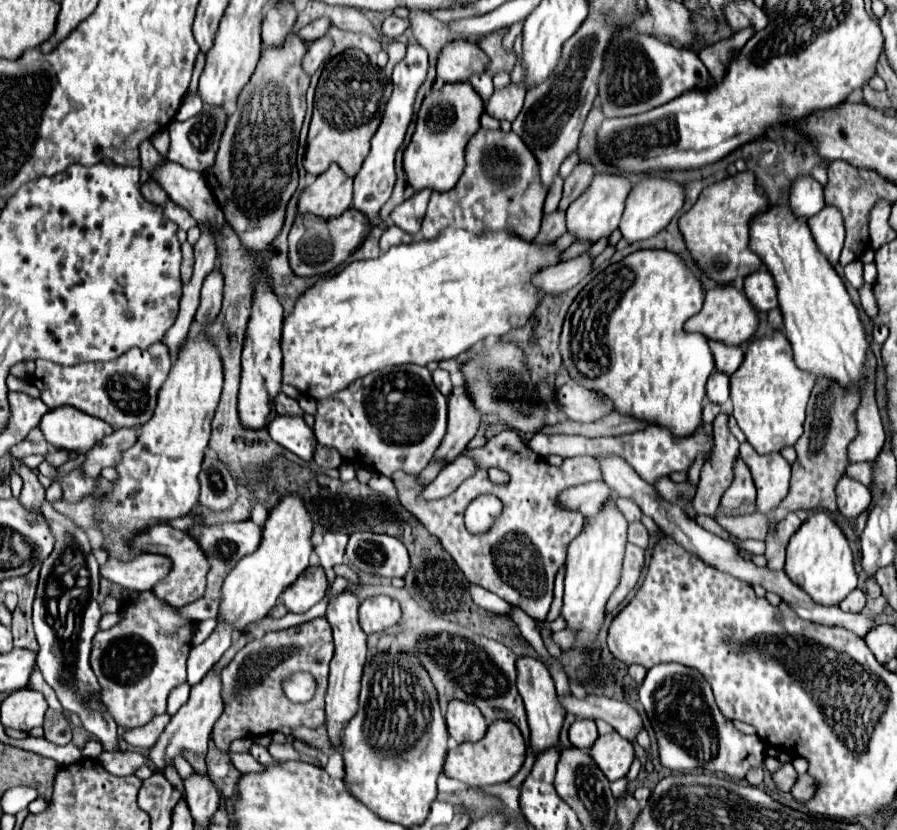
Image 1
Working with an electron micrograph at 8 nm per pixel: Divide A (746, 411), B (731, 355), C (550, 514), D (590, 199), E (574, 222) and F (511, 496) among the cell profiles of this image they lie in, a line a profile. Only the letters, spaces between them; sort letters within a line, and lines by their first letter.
A
B
C F
D E

